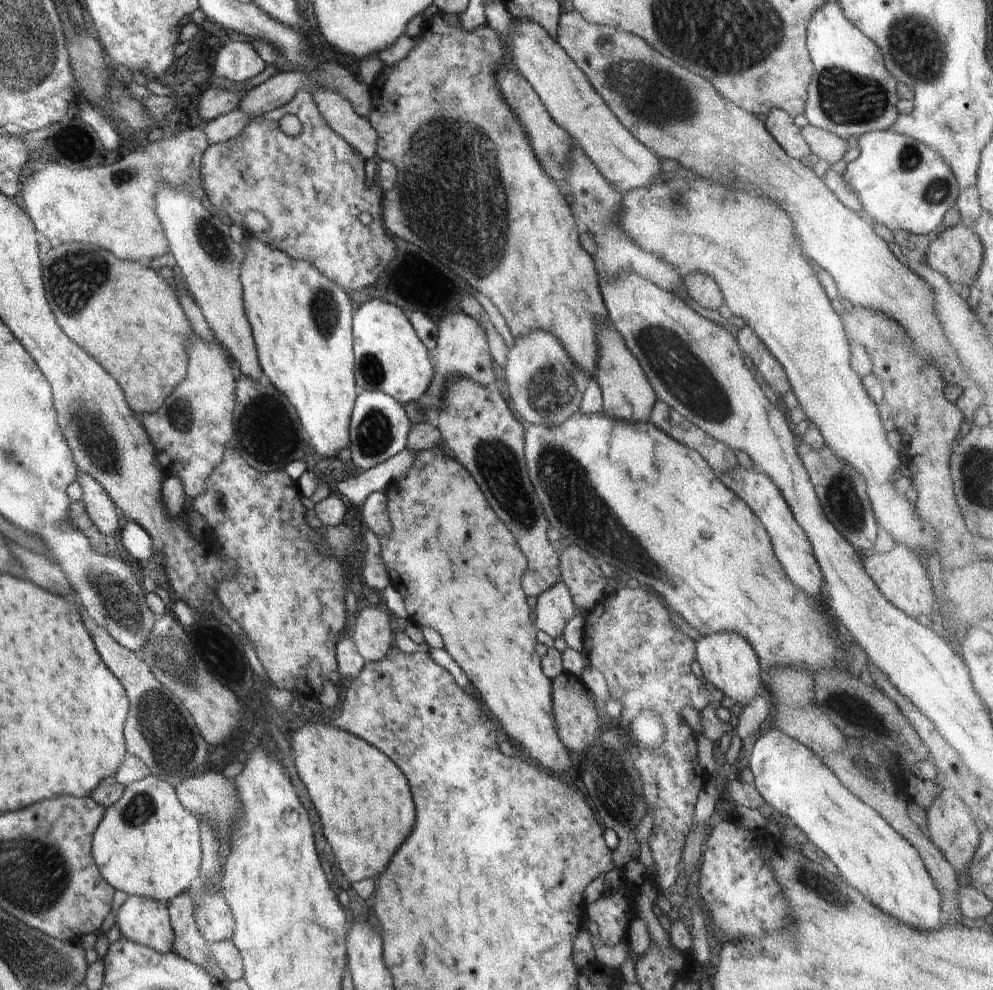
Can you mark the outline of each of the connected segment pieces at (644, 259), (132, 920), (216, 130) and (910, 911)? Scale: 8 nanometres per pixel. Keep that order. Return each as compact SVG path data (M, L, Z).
M576 152L572 156L572 162L574 162L574 168L570 170L570 176L568 176L568 184L570 184L570 190L574 192L574 202L576 202L576 206L572 206L572 214L581 230L590 232L597 244L597 256L594 257L594 262L600 280L604 275L610 276L617 275L622 271L632 271L644 278L650 279L655 285L660 285L660 288L666 289L672 294L680 292L680 298L682 299L682 289L680 287L684 286L682 284L682 277L678 274L677 269L674 270L671 264L666 264L666 262L660 260L657 256L651 255L649 252L643 251L639 246L636 246L635 242L627 235L627 232L624 232L619 226L617 216L621 211L622 194L610 185L591 160L588 160L582 152Z
M128 895L116 912L116 921L122 936L153 951L174 952L174 931L170 922L168 903L159 903L150 897Z
M233 109L229 113L215 118L205 126L204 132L206 138L210 144L220 144L233 139L243 131L243 128L250 119L252 117L242 109Z
M769 728L754 744L748 767L753 772L754 785L766 804L786 814L796 826L800 824L800 830L808 840L822 852L826 852L826 856L838 866L840 874L862 896L866 896L872 904L876 904L890 916L900 918L902 922L918 929L933 929L942 924L941 892L920 860L916 848L912 848L902 836L898 836L898 832L894 832L894 828L890 828L890 824L882 816L878 816L874 808L870 808L848 788L844 788L836 774L824 766L811 748L788 736L780 728Z

